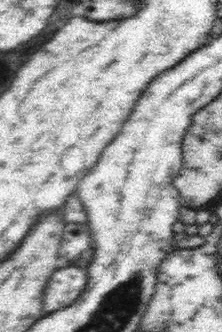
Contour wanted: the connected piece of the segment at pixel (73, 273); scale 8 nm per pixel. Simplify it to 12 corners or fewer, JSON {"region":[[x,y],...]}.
{"region":[[57,268],[44,289],[43,310],[66,308],[87,282],[82,268]]}

